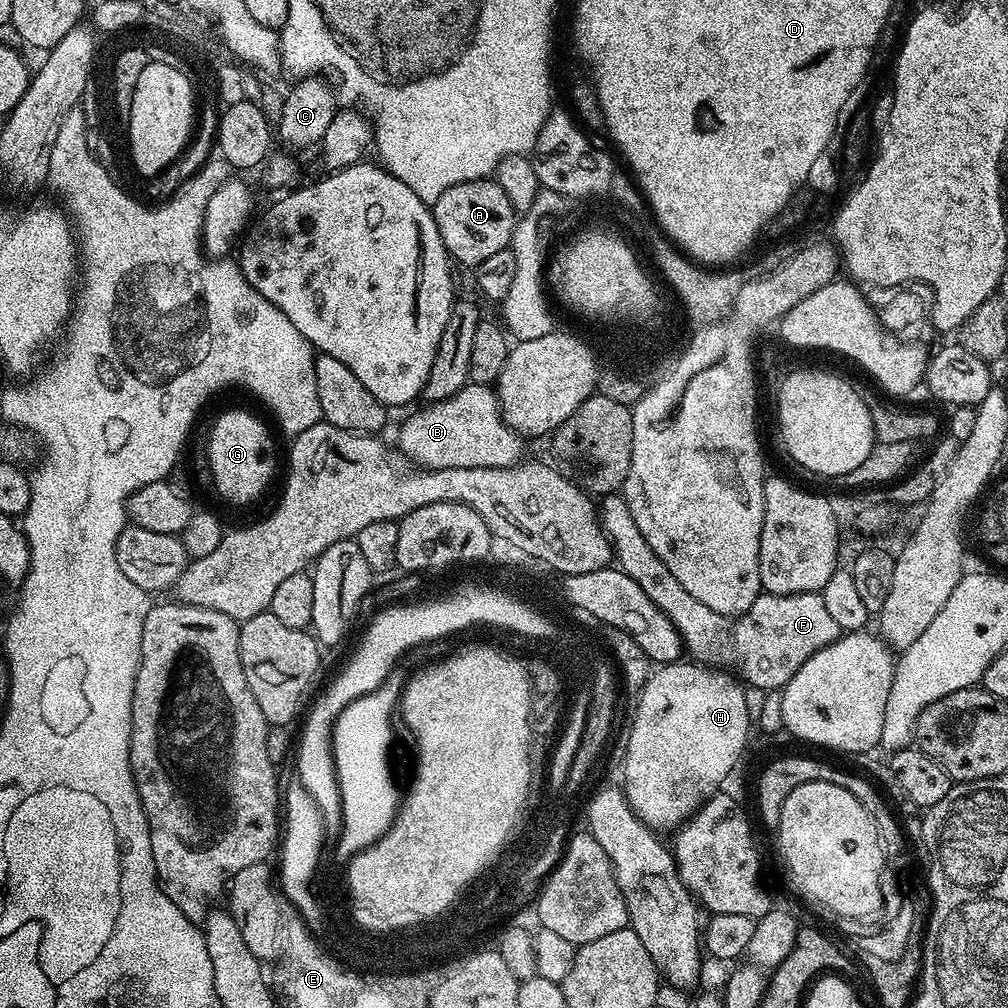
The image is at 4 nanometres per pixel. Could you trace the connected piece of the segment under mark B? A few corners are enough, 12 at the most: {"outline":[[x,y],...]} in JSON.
{"outline":[[486,384],[400,428],[413,465],[509,468],[525,441]]}

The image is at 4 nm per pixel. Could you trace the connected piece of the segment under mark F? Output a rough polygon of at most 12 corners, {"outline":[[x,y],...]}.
{"outline":[[623,495],[598,515],[620,571],[695,663],[783,690],[840,639],[818,592],[702,606]]}

